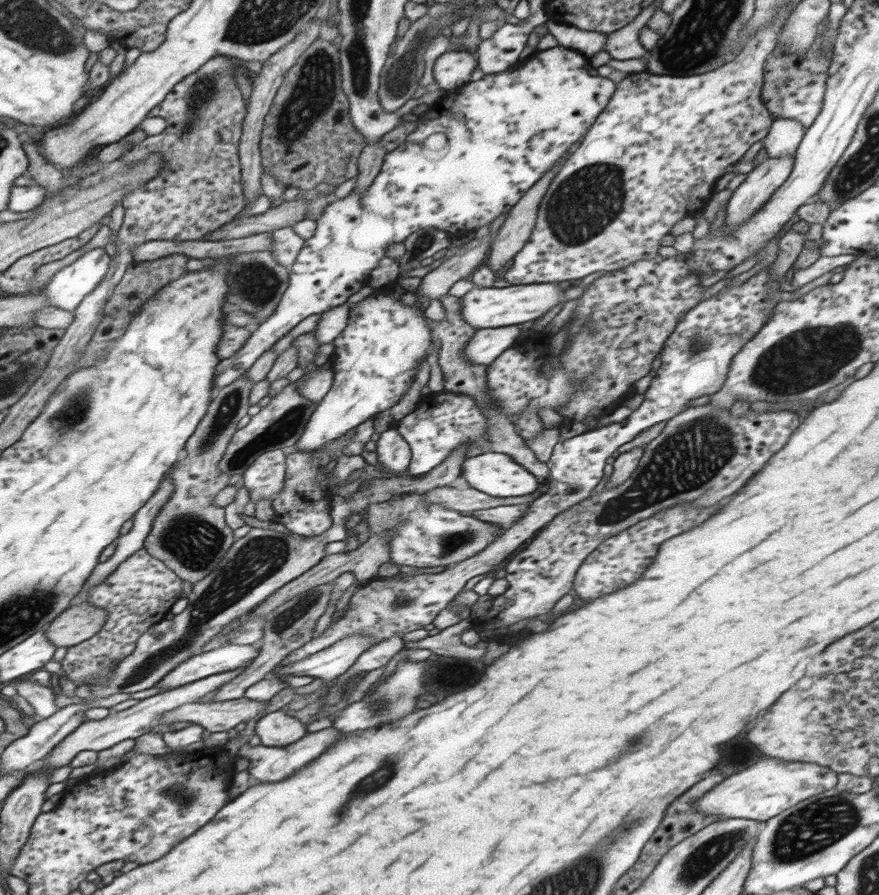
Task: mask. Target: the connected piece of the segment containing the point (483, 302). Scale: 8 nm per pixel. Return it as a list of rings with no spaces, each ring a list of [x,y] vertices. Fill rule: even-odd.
[[[544,283],[510,285],[499,284],[492,288],[472,287],[472,290],[462,296],[460,314],[464,322],[472,328],[500,328],[503,326],[523,324],[541,318],[548,310],[562,302],[566,288],[573,283]]]

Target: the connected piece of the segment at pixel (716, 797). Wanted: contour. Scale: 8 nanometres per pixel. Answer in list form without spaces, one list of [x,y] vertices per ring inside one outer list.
[[[766,758],[750,766],[748,770],[726,778],[722,784],[706,792],[694,803],[694,807],[696,811],[700,811],[700,815],[722,815],[725,819],[745,818],[765,822],[796,803],[836,785],[837,772],[828,767],[816,763]]]

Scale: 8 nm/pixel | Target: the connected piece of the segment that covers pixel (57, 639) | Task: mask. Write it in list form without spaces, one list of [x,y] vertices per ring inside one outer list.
[[[88,601],[72,604],[72,608],[67,608],[46,627],[47,636],[56,648],[75,647],[98,635],[107,623],[107,616],[106,609],[96,607]]]

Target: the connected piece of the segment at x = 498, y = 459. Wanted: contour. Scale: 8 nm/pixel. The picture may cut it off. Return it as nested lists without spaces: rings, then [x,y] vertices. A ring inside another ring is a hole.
[[[489,449],[480,456],[468,458],[461,475],[472,488],[497,497],[524,496],[540,485],[536,476],[510,456]]]

